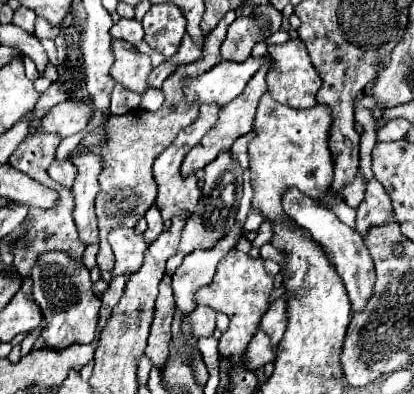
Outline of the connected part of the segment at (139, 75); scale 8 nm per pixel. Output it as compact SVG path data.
M112 39L112 55L114 55L114 65L110 67L112 79L130 91L144 93L148 89L146 79L152 71L150 57L142 55L132 45L128 47L128 43L122 39Z

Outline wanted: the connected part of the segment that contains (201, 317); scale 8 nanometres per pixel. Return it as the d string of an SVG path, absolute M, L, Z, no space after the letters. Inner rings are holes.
M198 305L196 311L192 311L192 331L194 337L212 337L216 329L216 311L208 305Z

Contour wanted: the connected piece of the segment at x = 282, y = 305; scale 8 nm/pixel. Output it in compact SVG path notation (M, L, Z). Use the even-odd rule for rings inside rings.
M284 295L278 297L272 303L272 307L268 309L268 313L264 315L264 319L260 321L260 327L272 335L272 343L280 343L280 339L286 331L286 321L288 321L288 317L286 317L288 305L286 303L288 303L288 297L284 297Z

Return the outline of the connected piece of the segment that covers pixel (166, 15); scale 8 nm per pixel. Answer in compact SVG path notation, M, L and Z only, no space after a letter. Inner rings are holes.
M160 3L152 5L150 11L142 19L144 25L144 41L160 51L166 59L170 59L182 41L182 35L186 33L186 19L180 7L172 3Z

